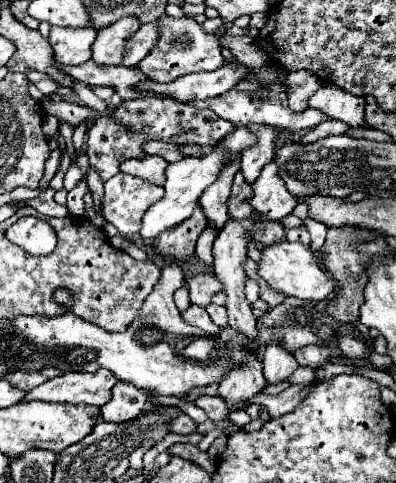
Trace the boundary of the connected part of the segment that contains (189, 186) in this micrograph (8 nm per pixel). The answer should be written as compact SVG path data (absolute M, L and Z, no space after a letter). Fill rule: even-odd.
M240 126L240 128L236 128L236 132L232 132L230 136L226 136L222 140L222 146L214 146L212 152L208 152L204 158L182 158L174 164L168 164L166 182L164 182L164 196L162 196L162 200L158 200L158 204L152 204L146 210L146 214L142 218L140 238L142 240L154 240L160 232L164 232L172 226L178 226L180 222L190 218L204 188L208 188L218 178L220 168L226 164L226 160L230 160L234 154L240 154L250 144L256 144L256 136L248 128Z

